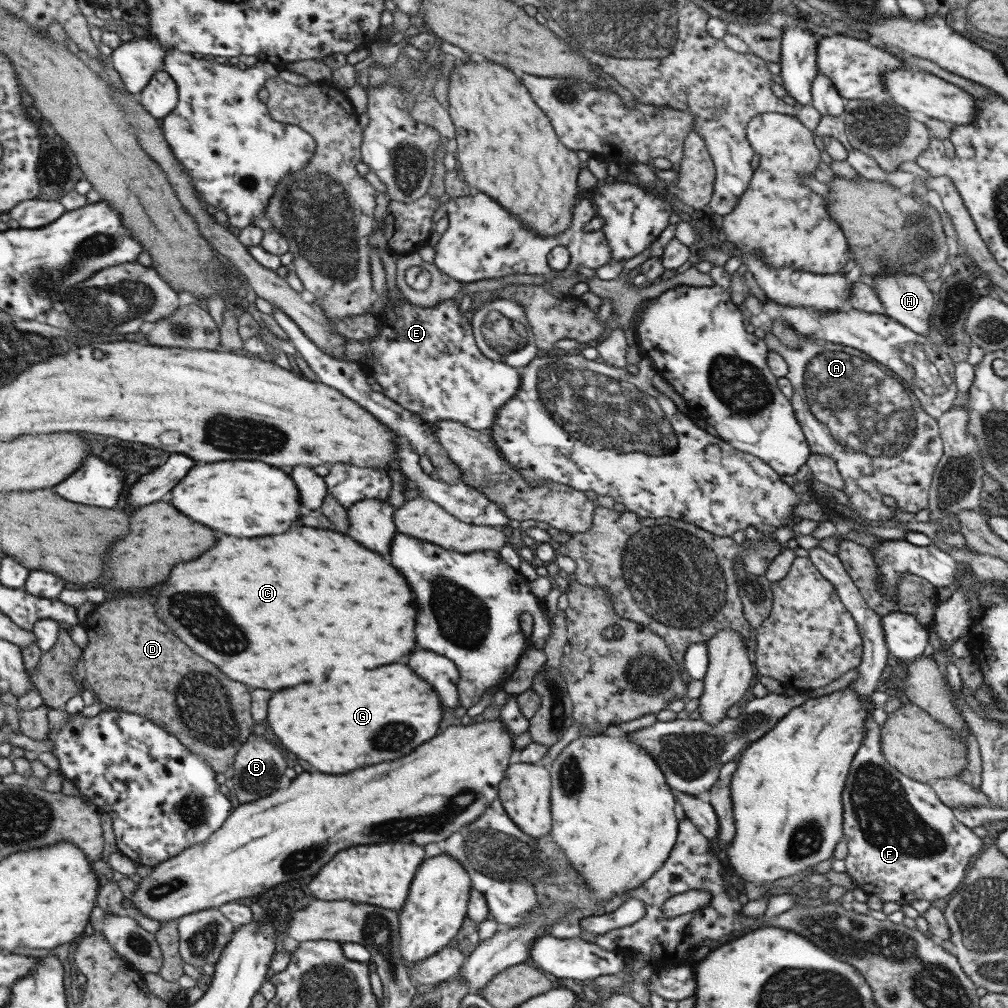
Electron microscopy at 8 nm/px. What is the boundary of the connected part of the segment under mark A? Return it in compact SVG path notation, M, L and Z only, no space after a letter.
M770 329L761 335L768 350L776 351L787 362L789 372L786 378L793 388L790 402L812 454L834 458L844 477L843 491L849 496L854 511L863 519L885 522L894 517L896 510L916 515L927 508L928 489L944 454L944 444L939 436L937 419L922 409L919 399L903 378L852 347L804 336L794 350L786 348Z

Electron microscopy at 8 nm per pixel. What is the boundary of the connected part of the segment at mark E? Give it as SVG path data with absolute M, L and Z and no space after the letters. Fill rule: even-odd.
M387 291L386 315L378 316L378 334L364 342L350 340L344 346L344 353L350 361L362 365L367 375L376 379L386 397L421 416L425 422L450 420L487 432L494 426L498 410L520 390L520 373L504 361L490 360L480 352L474 341L471 324L467 322L466 316L460 313L459 304L458 300L448 299L430 308L418 308L410 304L404 296L403 302L394 304Z

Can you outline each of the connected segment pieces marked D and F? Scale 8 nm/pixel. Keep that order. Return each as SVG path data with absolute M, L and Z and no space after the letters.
M122 598L122 600L105 600L102 603L98 603L95 606L95 610L88 614L86 620L81 622L82 627L86 630L86 634L89 638L87 646L82 649L82 677L85 687L90 691L94 691L96 694L96 700L110 708L117 709L118 711L128 711L132 714L140 714L156 723L162 729L167 730L172 736L178 738L178 740L194 754L200 755L210 767L213 767L214 772L226 772L229 766L232 766L238 748L248 740L250 734L252 734L252 728L254 728L254 720L250 716L250 694L248 694L248 686L240 684L240 682L232 682L230 678L226 678L220 670L216 670L216 666L212 666L212 662L200 658L198 654L192 652L192 650L172 634L172 630L168 628L156 616L154 612L154 606L150 602L146 602L144 598Z
M872 717L864 721L866 735L858 747L842 792L843 832L848 854L845 858L846 872L855 886L868 896L878 896L882 902L911 904L914 900L929 900L931 903L946 898L964 880L966 866L983 852L982 838L971 828L958 822L953 809L944 805L932 786L908 778L886 762L880 746L880 725Z

